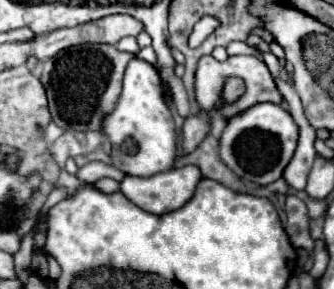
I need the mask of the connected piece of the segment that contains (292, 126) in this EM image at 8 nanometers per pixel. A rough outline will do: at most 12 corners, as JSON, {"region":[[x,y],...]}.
{"region":[[279,104],[227,122],[219,156],[239,178],[271,184],[299,128]]}

